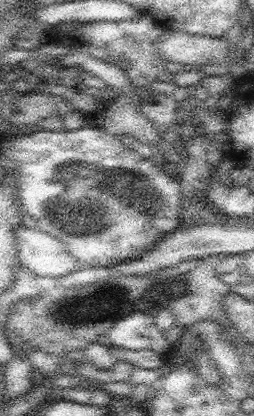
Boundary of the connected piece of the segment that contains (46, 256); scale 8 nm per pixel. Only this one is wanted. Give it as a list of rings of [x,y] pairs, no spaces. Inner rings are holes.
[[[22,224],[21,227],[16,229],[16,242],[22,265],[33,271],[33,273],[37,273],[37,275],[59,279],[73,274],[81,267],[77,258],[69,255],[64,241],[50,233],[45,233],[39,226],[36,228],[25,228]]]

